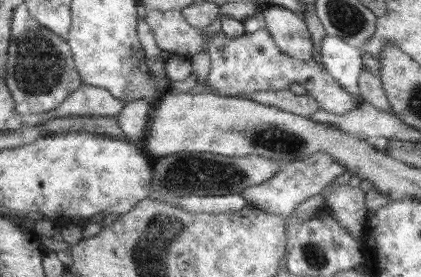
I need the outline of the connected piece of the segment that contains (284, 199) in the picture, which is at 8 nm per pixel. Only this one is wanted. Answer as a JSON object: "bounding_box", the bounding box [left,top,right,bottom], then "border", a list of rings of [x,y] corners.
{"bounding_box":[240,151,346,218],"border":[[[318,151],[318,153],[312,153],[312,155],[294,161],[283,161],[278,173],[274,174],[274,177],[270,178],[269,181],[245,188],[240,193],[246,197],[248,204],[256,206],[260,210],[288,218],[298,204],[315,194],[319,194],[330,182],[342,174],[346,174],[346,167],[342,163],[338,163],[332,155]]]}

